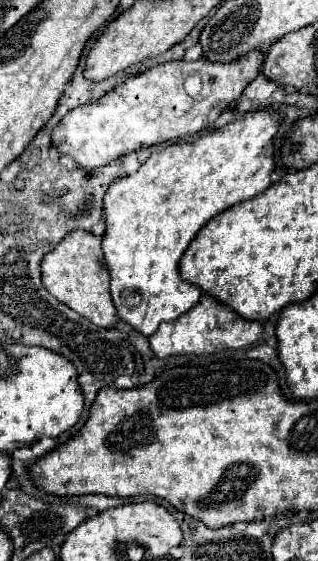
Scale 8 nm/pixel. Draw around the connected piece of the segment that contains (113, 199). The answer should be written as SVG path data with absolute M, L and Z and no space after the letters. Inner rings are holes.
M265 111L245 113L241 119L227 123L223 129L217 129L195 143L175 143L151 153L151 157L133 175L117 179L109 185L103 197L107 229L101 249L111 277L111 297L117 317L131 325L137 333L145 337L153 335L161 323L175 321L199 301L199 287L193 287L179 277L177 263L191 239L211 217L241 201L247 201L249 197L255 197L269 187L269 175L275 165L271 157L271 139L277 133L277 125L279 115Z

